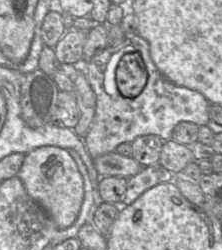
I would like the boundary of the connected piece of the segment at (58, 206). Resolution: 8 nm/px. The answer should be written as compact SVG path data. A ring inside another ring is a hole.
M42 146L25 155L17 176L28 195L51 217L60 230L77 219L84 199L84 180L69 152L57 146Z

